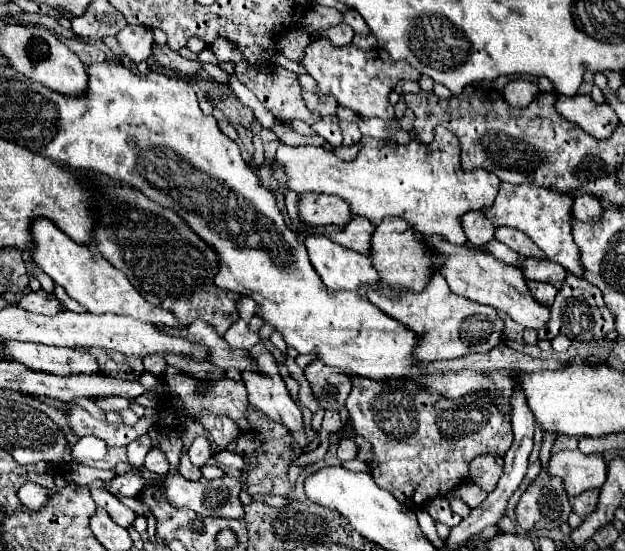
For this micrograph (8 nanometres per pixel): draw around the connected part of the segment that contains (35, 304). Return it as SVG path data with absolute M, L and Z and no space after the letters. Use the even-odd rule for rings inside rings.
M32 290L26 296L22 296L20 304L24 310L36 312L36 314L44 314L44 316L52 316L58 312L64 312L64 304L56 298L54 292L46 292L46 290Z

